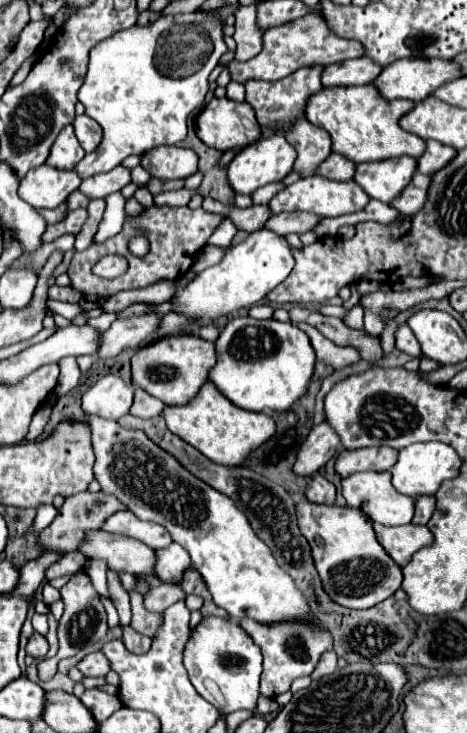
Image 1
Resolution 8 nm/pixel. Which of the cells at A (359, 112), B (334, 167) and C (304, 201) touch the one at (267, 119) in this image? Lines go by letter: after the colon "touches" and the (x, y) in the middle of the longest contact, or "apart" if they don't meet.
A: touches (308, 100)
B: apart
C: apart

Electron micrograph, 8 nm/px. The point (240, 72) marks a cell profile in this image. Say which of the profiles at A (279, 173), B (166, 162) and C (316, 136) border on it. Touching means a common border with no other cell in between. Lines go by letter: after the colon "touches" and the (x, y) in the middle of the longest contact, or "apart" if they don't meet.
A: apart
B: apart
C: apart

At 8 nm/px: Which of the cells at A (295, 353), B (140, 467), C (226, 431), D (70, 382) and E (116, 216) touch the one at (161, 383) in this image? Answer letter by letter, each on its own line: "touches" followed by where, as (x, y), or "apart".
A: touches (215, 361)
B: apart
C: touches (190, 400)
D: apart
E: apart

